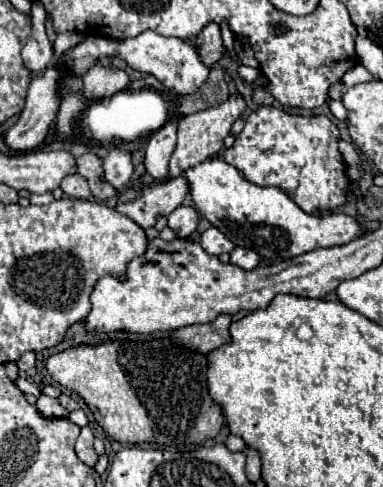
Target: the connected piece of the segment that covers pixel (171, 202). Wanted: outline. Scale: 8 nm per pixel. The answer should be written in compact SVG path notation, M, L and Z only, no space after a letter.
M177 177L167 183L145 187L141 197L137 197L131 203L119 203L117 211L133 219L139 227L149 229L157 223L159 217L169 215L173 209L177 209L187 191L189 191L187 179Z

